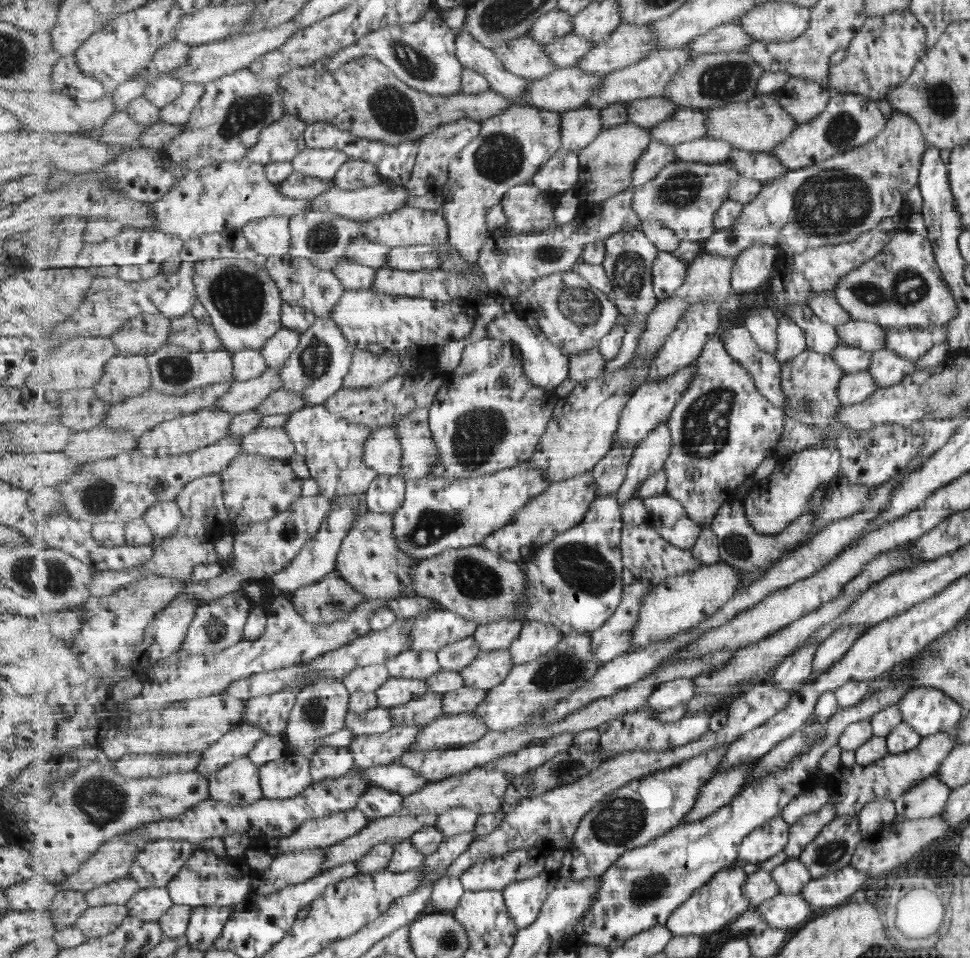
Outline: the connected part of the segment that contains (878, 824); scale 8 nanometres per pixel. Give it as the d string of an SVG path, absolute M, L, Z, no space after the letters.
M886 798L885 800L876 799L866 804L866 807L858 814L857 819L865 837L872 837L879 835L884 826L892 822L894 817L893 800Z

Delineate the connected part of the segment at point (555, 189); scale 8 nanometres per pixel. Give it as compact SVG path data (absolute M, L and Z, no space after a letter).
M559 149L553 158L537 172L532 180L543 194L555 194L557 200L568 192L575 189L580 180L580 158L578 153Z

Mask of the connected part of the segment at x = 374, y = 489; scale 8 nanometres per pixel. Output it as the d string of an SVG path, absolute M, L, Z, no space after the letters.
M378 474L368 488L369 510L396 513L406 499L406 481L401 475Z

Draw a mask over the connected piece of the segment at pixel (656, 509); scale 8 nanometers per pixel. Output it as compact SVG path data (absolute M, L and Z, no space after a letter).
M668 494L641 500L648 510L648 523L677 548L691 551L702 530L700 524L686 518L685 508Z

